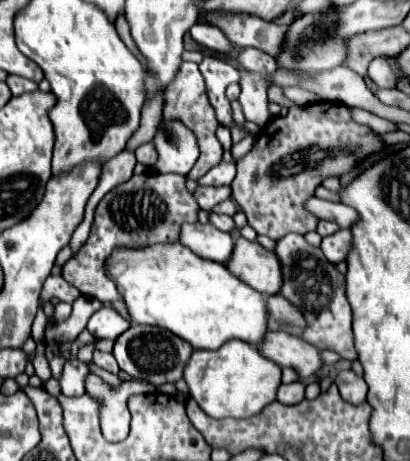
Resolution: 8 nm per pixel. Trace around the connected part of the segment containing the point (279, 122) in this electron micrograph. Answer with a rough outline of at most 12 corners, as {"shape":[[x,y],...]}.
{"shape":[[342,103],[272,117],[236,161],[258,235],[306,235],[324,175],[382,147]]}

